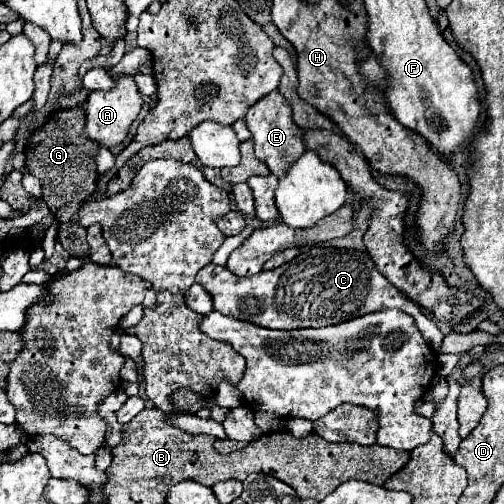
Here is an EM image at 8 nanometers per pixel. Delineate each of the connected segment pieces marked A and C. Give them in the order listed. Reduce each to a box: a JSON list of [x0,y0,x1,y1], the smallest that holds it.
[[85,75,143,147],[197,247,443,353]]

